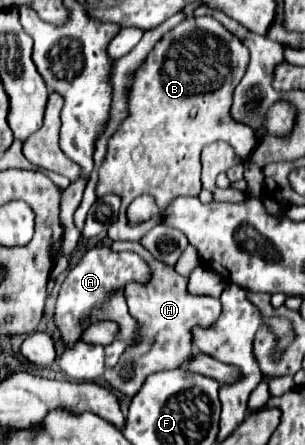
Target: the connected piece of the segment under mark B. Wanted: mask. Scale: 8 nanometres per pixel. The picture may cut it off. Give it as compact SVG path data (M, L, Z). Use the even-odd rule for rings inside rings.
M214 17L188 19L180 25L180 33L178 27L174 27L156 43L144 65L136 71L136 79L132 83L130 99L128 99L130 115L120 125L118 133L108 141L108 157L100 167L100 181L96 187L98 197L106 193L116 193L122 199L117 220L108 226L110 239L140 241L154 225L162 221L162 215L154 215L150 221L142 223L140 227L128 227L126 211L130 201L138 195L144 193L154 195L156 205L160 209L166 209L176 197L198 197L198 193L202 191L200 151L204 145L214 141L230 141L238 157L242 159L250 157L256 145L254 133L242 123L236 125L234 119L230 119L230 93L238 85L240 77L246 73L248 61L250 61L250 51L242 45L242 41L236 35L232 35ZM222 65L226 65L228 77L222 77Z

